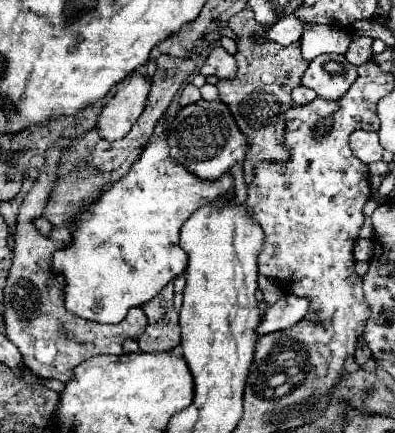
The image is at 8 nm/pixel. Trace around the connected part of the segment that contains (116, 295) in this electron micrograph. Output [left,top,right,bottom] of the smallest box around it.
[51,118,233,324]

